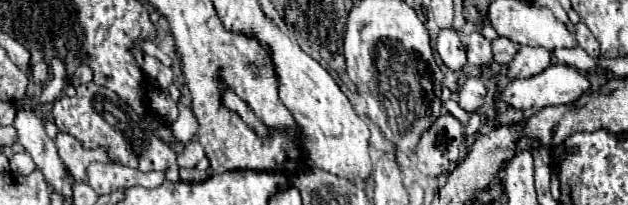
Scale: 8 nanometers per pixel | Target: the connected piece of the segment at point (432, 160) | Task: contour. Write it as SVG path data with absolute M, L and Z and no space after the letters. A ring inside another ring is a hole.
M440 115L436 123L422 133L416 147L416 165L424 175L438 177L458 163L458 149L464 141L464 125L448 115Z

